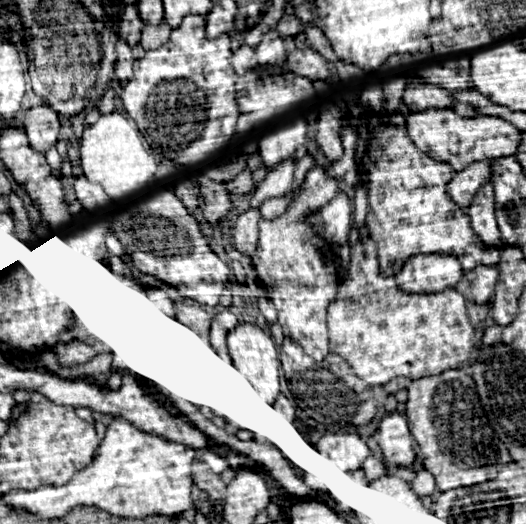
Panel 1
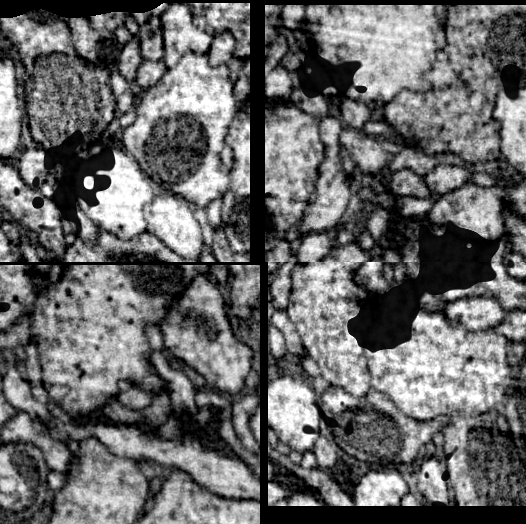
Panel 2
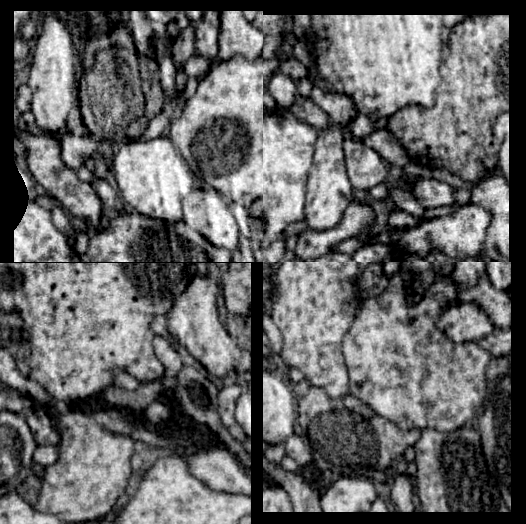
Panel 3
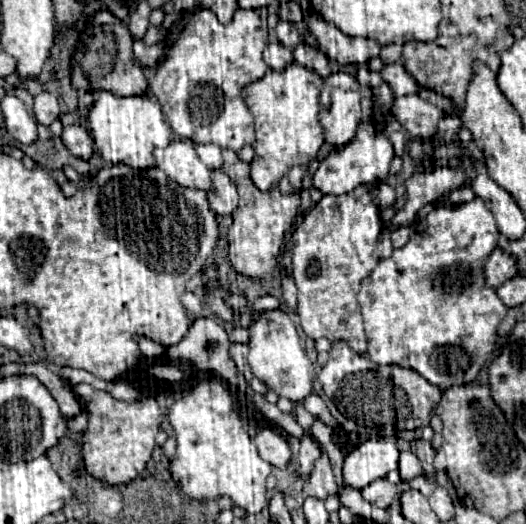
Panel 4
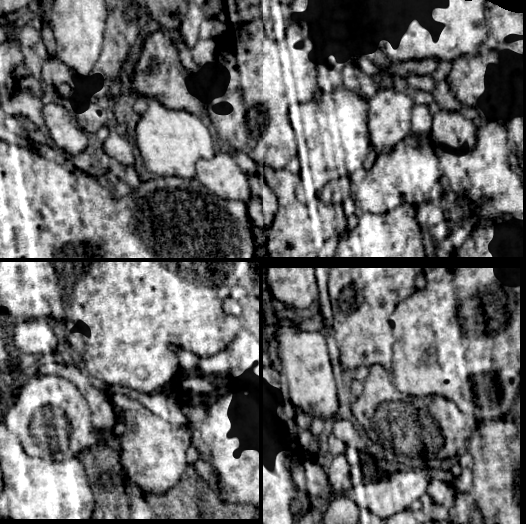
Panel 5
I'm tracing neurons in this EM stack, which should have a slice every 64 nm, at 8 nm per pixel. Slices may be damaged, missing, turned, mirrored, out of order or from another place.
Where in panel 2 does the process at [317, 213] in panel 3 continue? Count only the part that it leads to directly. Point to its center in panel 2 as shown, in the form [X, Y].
[328, 203]

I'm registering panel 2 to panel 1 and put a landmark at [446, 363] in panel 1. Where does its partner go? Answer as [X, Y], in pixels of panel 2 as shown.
[484, 404]

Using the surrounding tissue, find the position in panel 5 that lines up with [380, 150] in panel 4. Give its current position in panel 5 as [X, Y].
[423, 171]

